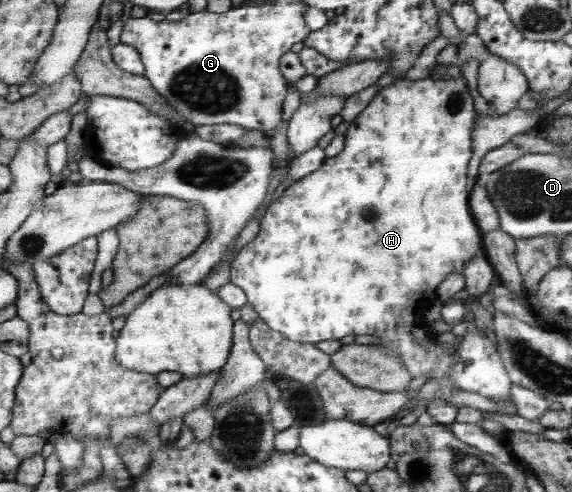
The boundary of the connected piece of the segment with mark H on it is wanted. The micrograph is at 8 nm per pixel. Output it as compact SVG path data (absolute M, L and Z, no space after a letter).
M462 75L459 79L444 80L432 80L430 76L415 81L394 78L388 86L379 88L356 118L349 122L349 127L343 133L342 150L334 156L325 157L318 169L294 181L284 189L278 199L268 205L260 220L260 230L255 239L246 247L242 247L240 253L229 264L228 283L238 286L247 302L252 305L254 312L258 314L258 318L264 321L266 326L285 335L291 341L314 345L315 342L323 340L338 340L348 334L376 336L381 346L398 352L402 358L402 364L405 364L405 369L409 371L412 378L428 374L426 381L437 380L439 382L437 391L442 394L450 394L453 390L459 389L455 388L454 383L445 379L449 376L449 368L454 364L455 348L444 350L444 344L440 344L436 336L432 338L430 334L428 344L418 346L418 342L410 334L416 328L418 316L408 314L408 312L418 312L420 308L426 306L426 302L432 302L436 296L434 292L438 284L448 274L462 275L466 263L481 252L480 234L468 210L468 188L466 188L466 162L469 161L471 155L470 131L473 125L473 110L472 97Z

